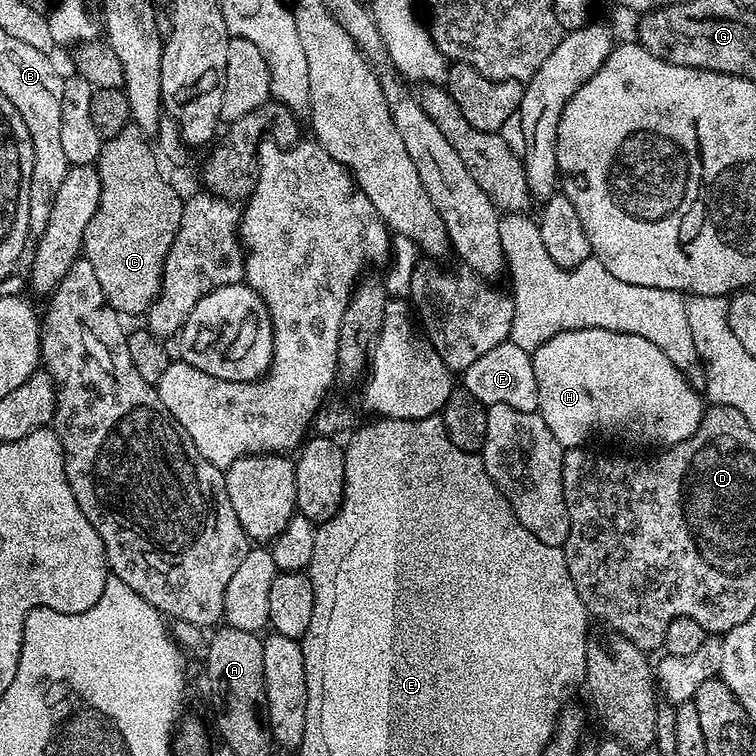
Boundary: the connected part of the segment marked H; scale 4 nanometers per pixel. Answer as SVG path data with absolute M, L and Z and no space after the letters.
M601 328L566 330L542 342L531 358L534 378L538 378L540 387L538 411L563 449L587 445L595 432L613 432L624 440L648 440L652 436L652 424L656 424L656 440L660 446L677 444L698 430L706 411L705 397L680 373L678 366L654 342L646 342L646 338L634 334Z

